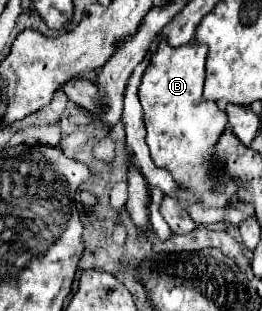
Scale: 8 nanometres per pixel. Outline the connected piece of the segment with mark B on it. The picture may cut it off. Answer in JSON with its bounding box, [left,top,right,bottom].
[138,38,236,206]

